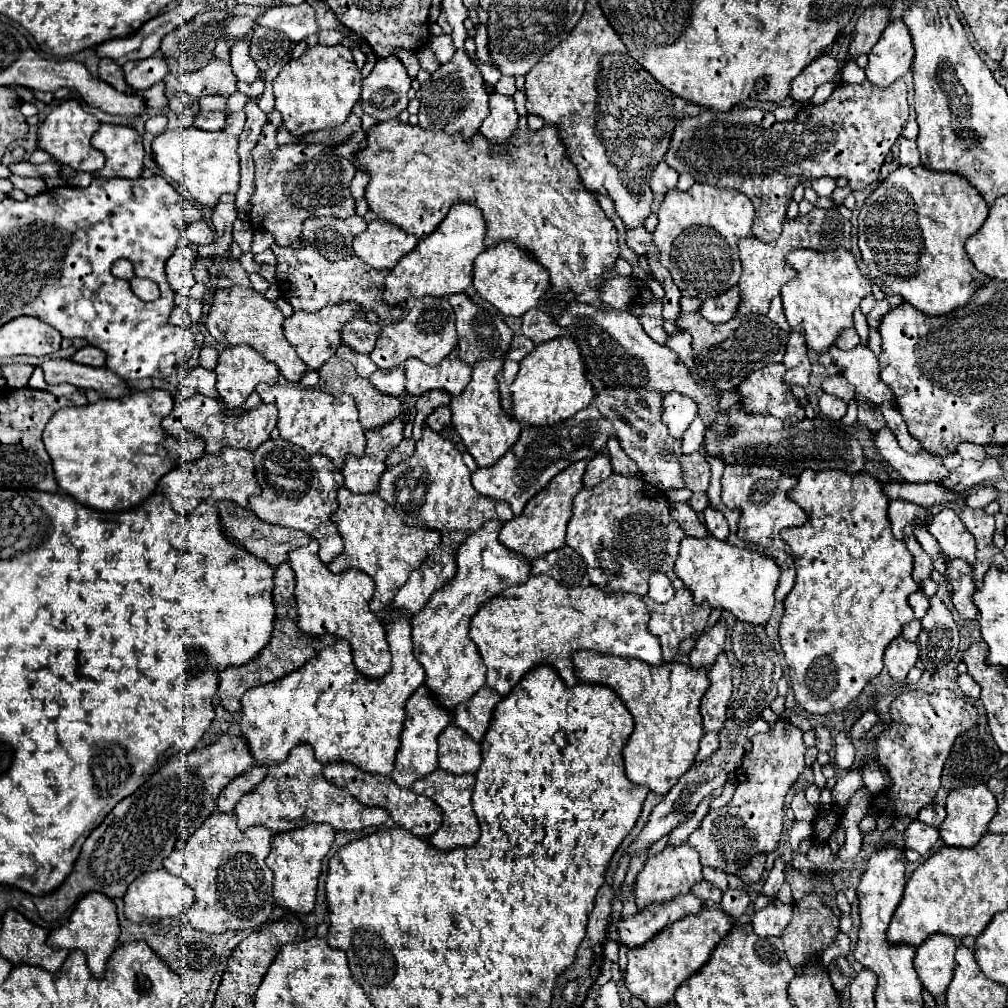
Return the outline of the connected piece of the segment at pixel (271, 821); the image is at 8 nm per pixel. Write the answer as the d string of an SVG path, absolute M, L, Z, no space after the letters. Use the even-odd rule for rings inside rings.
M308 743L296 745L284 763L272 765L268 775L252 793L244 793L234 807L238 827L264 825L274 833L304 827L308 823L330 823L336 831L360 831L366 827L380 827L388 819L388 811L380 807L360 805L348 791L324 781L322 765L314 757L314 749Z

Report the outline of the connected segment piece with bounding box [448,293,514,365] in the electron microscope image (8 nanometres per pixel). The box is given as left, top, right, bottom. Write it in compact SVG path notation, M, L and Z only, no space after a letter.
M458 293L456 297L448 297L454 313L456 313L456 331L458 331L458 345L460 345L460 359L468 365L474 365L480 359L488 357L502 357L510 349L512 343L512 329L502 321L500 315L494 315L480 305L476 305L466 293Z

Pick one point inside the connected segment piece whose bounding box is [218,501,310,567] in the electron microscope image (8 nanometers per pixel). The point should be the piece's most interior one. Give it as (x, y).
(272, 543)

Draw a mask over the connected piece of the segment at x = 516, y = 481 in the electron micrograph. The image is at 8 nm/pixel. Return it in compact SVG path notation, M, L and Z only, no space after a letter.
M592 405L578 411L574 417L548 425L548 427L524 427L516 445L496 465L488 469L476 469L472 473L472 485L478 493L494 499L508 501L514 515L520 515L528 499L542 491L554 475L580 459L592 459L606 449L606 441L614 437L612 423Z

